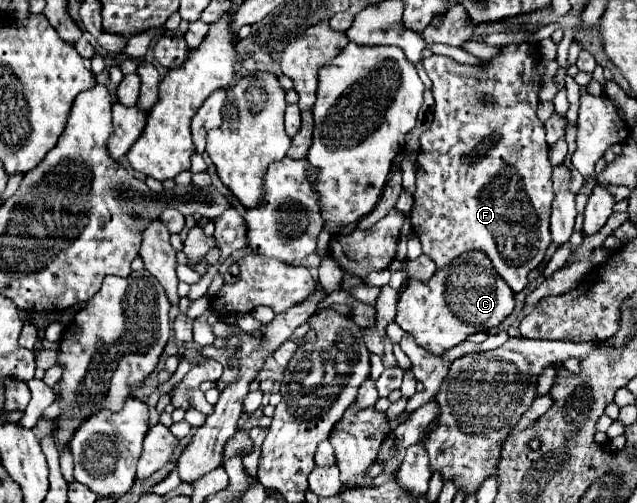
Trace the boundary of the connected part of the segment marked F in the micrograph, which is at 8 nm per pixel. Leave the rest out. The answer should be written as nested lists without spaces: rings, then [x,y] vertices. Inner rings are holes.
[[[521,43],[521,45],[507,45],[503,47],[503,53],[493,57],[491,61],[487,61],[485,67],[471,67],[471,65],[461,65],[449,57],[443,55],[431,55],[427,59],[423,59],[423,69],[429,75],[429,79],[433,81],[433,99],[435,99],[435,111],[433,111],[433,123],[427,131],[421,133],[421,149],[417,155],[417,191],[413,195],[413,209],[409,213],[411,225],[423,245],[423,253],[429,255],[435,265],[439,269],[447,267],[453,259],[457,259],[461,253],[467,251],[485,251],[495,267],[495,271],[505,279],[505,283],[513,289],[513,293],[521,293],[527,285],[529,285],[529,273],[543,261],[547,247],[551,245],[551,233],[549,233],[549,215],[551,215],[551,203],[555,199],[553,193],[553,183],[551,183],[551,163],[549,163],[549,145],[545,143],[545,127],[541,125],[541,121],[537,119],[535,111],[539,105],[539,87],[541,87],[541,79],[537,75],[537,57],[531,57],[529,51],[535,49],[533,43]],[[483,93],[487,93],[489,97],[493,97],[493,103],[483,105],[479,101],[479,97],[483,97]]]

